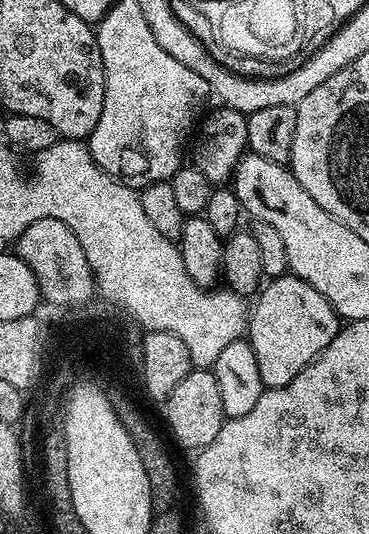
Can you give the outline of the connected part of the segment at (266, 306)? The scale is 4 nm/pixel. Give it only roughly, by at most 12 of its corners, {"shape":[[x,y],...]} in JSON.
{"shape":[[272,278],[247,317],[262,386],[291,383],[337,337],[311,283]]}

